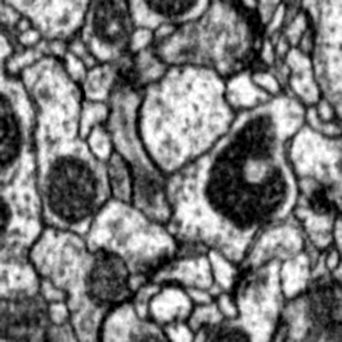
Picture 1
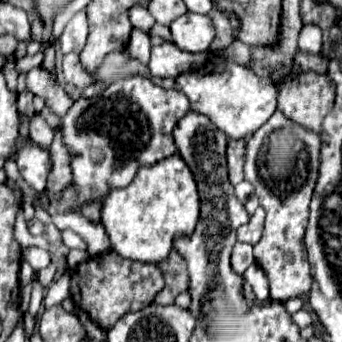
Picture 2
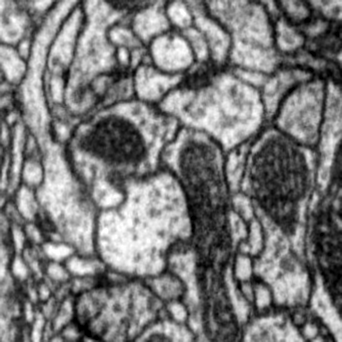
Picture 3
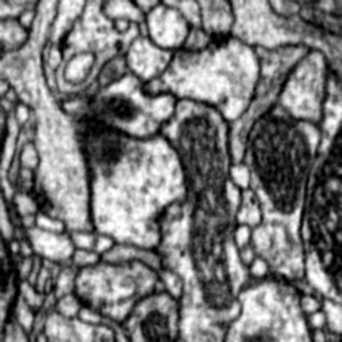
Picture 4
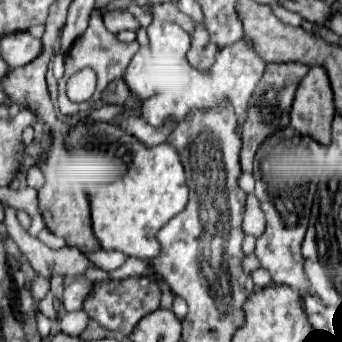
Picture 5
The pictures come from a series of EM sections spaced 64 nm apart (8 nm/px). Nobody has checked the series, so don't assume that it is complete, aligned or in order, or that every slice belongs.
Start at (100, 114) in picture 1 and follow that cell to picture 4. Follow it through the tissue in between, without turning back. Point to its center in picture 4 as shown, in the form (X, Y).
(249, 213)

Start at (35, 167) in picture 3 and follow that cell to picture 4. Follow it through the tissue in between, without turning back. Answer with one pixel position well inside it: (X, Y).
(29, 156)

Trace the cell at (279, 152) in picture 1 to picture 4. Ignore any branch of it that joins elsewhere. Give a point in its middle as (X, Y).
(123, 105)

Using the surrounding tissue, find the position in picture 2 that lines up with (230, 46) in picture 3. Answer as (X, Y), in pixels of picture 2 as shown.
(247, 31)

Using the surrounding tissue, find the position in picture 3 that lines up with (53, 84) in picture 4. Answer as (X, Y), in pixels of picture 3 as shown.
(56, 110)

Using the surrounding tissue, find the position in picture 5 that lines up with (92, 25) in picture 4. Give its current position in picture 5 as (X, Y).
(94, 41)

